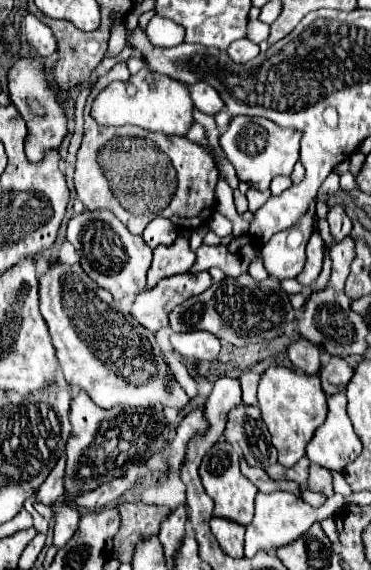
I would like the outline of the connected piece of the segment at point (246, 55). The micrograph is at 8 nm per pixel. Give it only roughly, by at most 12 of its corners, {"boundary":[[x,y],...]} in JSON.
{"boundary":[[233,41],[227,49],[235,63],[247,63],[259,55],[257,43]]}

